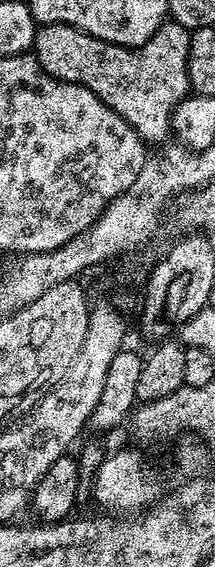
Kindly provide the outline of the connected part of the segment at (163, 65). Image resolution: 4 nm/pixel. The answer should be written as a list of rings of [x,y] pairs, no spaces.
[[[165,22],[139,48],[107,44],[68,24],[44,24],[35,29],[33,58],[44,72],[70,84],[85,86],[105,102],[141,139],[166,141],[172,135],[171,115],[191,92],[187,73],[191,32],[185,26]]]

